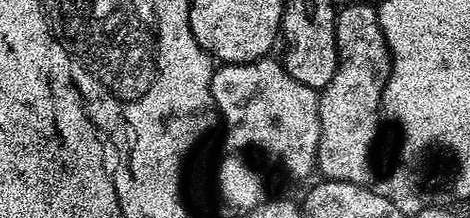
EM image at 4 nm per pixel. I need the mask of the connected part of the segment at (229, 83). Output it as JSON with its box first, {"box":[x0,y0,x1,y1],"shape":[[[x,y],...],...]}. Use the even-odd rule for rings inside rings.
{"box":[212,57,320,178],"shape":[[[275,57],[255,58],[252,62],[220,64],[212,71],[212,104],[219,121],[224,121],[224,142],[232,152],[248,152],[253,146],[280,161],[280,166],[292,178],[304,178],[317,169],[316,153],[320,139],[320,95],[314,88],[306,88],[290,72],[284,70],[283,61]]]}

